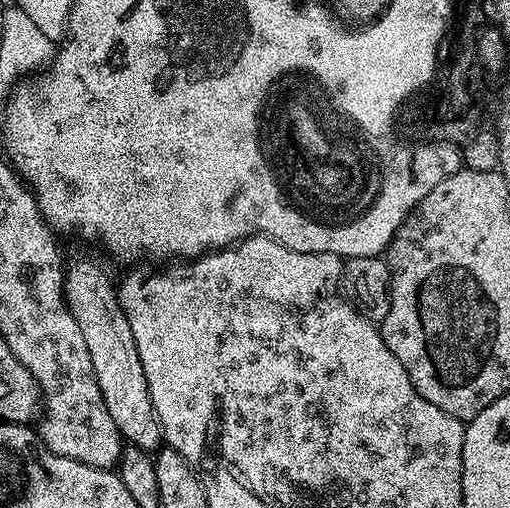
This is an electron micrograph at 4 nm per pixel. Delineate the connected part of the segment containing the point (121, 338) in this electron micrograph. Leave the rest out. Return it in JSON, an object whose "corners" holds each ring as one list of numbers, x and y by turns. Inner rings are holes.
{"corners":[[77,258,68,263,65,272,65,303,69,306,71,316,75,316,75,324,83,331,83,341,87,343,87,352,91,356,91,368,95,368,95,380,99,380,99,388,103,392,103,404,107,404,107,413,119,428,122,439,128,445,138,446,150,452,162,445,163,435,157,419,155,408,151,404,151,392,147,392,147,376,143,372,143,364,139,361,139,348,135,348,135,335,131,333,131,324,127,324,127,316,117,298,118,287,115,278,97,258]]}

